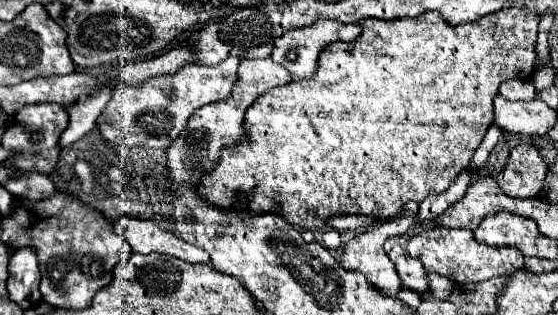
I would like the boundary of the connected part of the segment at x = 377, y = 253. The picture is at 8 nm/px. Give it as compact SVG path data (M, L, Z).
M395 216L391 220L383 220L381 224L375 224L371 230L357 236L355 240L351 240L346 245L342 254L341 266L347 270L356 270L361 274L365 274L365 278L371 284L381 288L385 294L395 296L401 290L401 280L397 276L395 266L389 262L389 258L387 258L387 254L383 250L383 242L387 238L391 238L393 234L405 234L409 230L409 222L415 222L413 216Z

